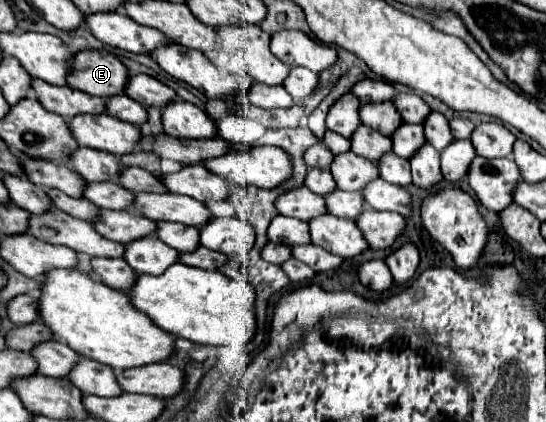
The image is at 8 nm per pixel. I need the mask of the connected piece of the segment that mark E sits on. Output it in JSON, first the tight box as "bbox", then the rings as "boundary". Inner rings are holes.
{"bbox":[69,50,129,98],"boundary":[[[83,50],[73,56],[73,74],[69,86],[91,96],[111,98],[123,94],[129,80],[129,72],[123,62],[99,50]]]}

